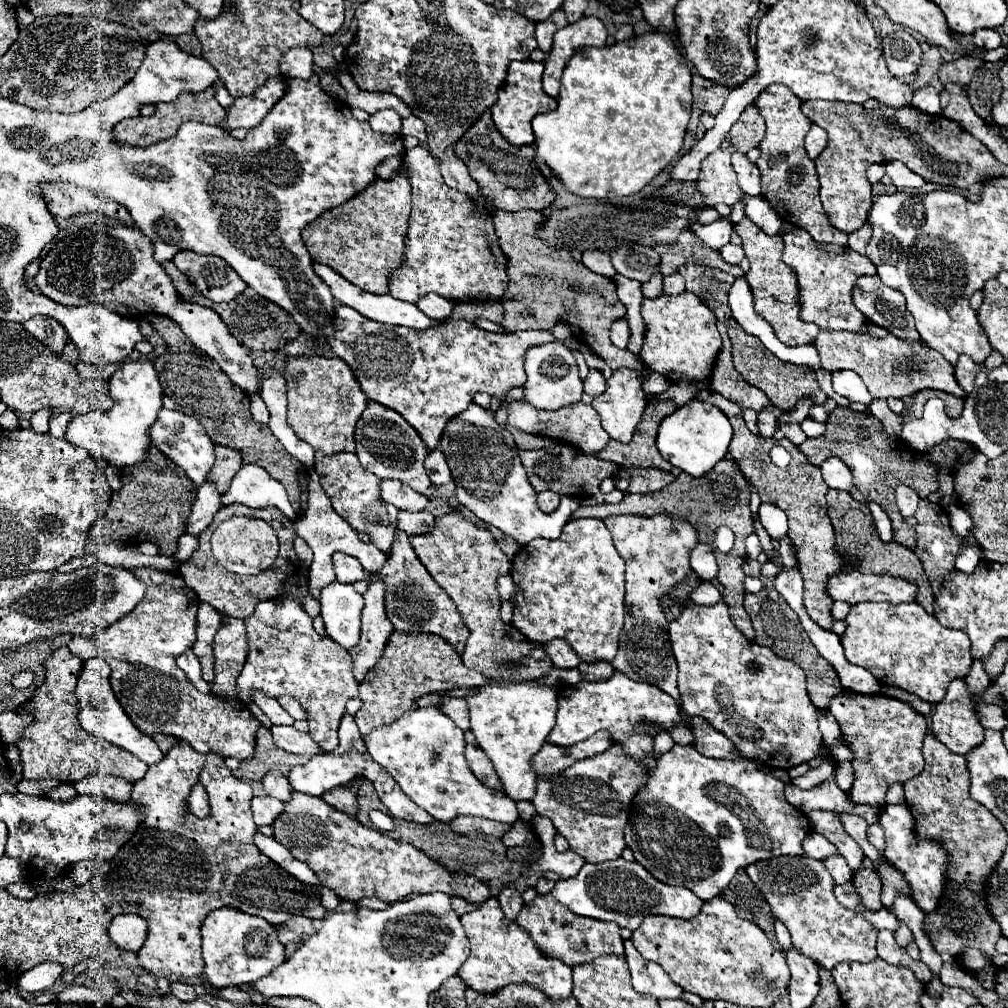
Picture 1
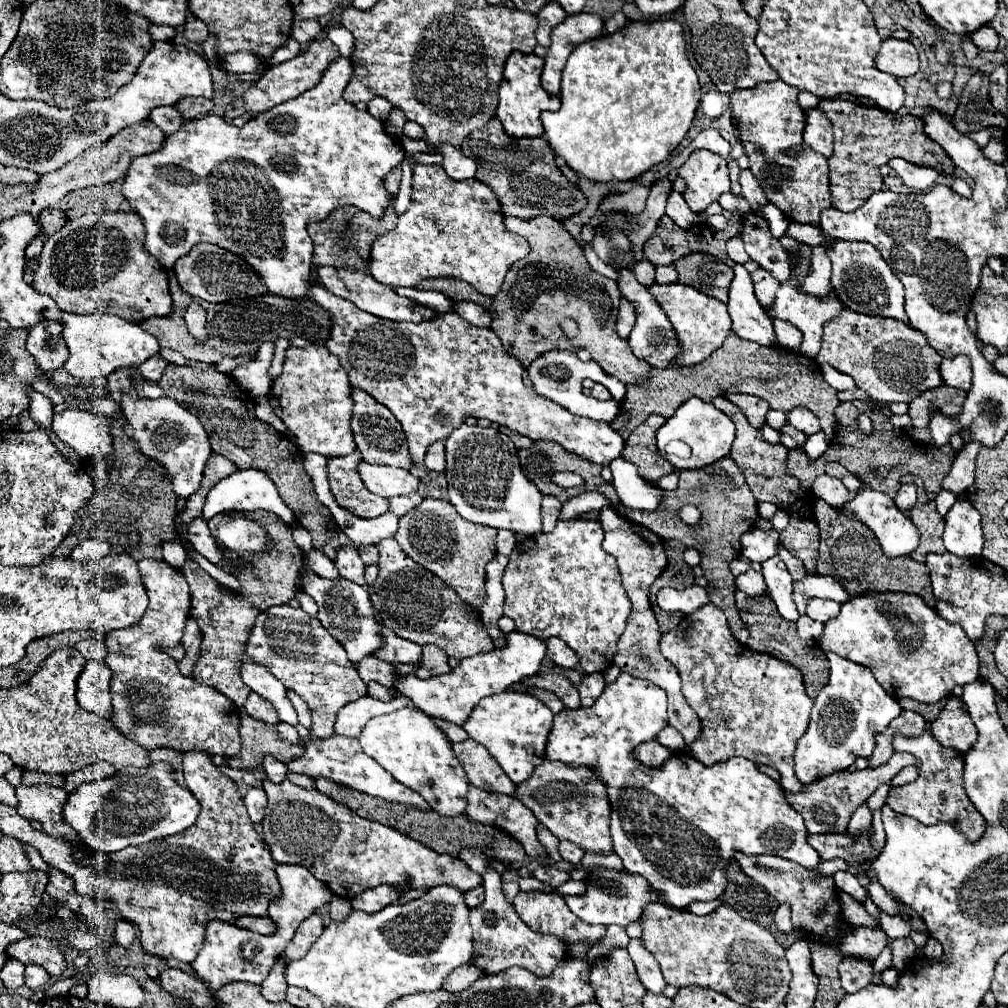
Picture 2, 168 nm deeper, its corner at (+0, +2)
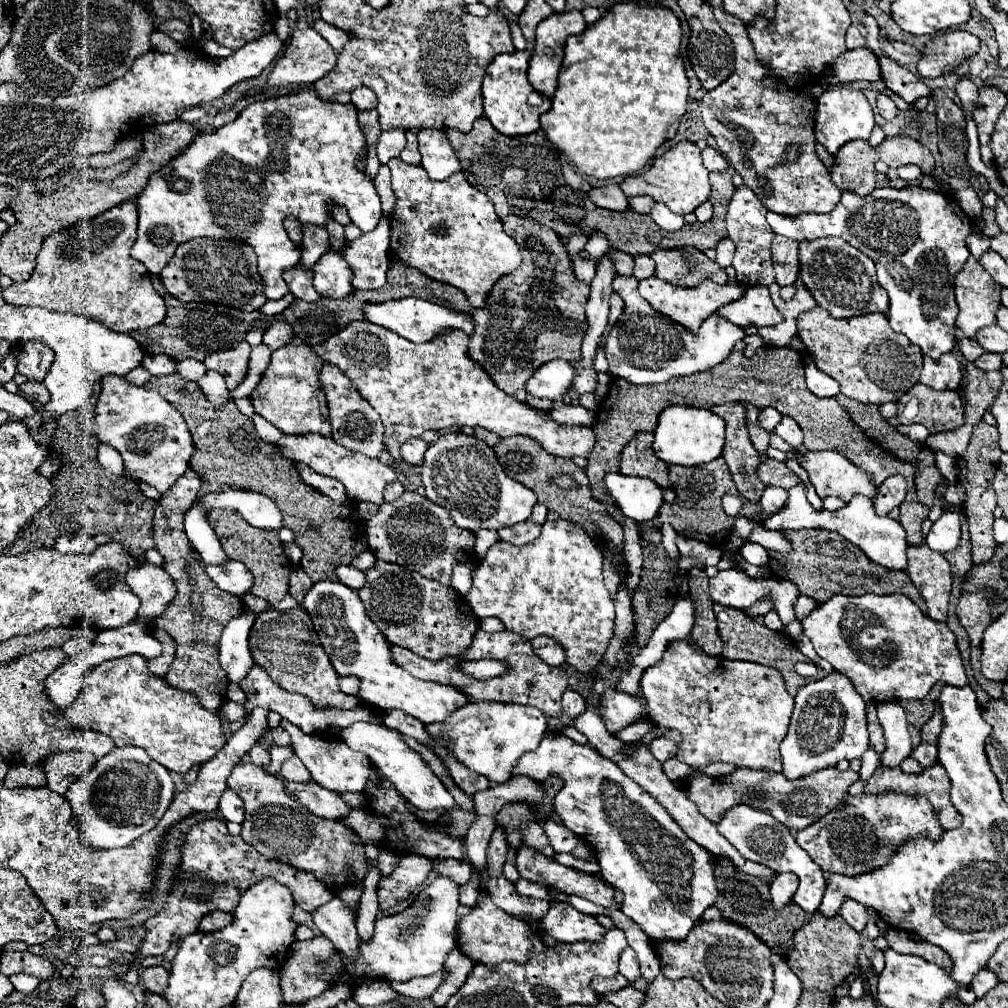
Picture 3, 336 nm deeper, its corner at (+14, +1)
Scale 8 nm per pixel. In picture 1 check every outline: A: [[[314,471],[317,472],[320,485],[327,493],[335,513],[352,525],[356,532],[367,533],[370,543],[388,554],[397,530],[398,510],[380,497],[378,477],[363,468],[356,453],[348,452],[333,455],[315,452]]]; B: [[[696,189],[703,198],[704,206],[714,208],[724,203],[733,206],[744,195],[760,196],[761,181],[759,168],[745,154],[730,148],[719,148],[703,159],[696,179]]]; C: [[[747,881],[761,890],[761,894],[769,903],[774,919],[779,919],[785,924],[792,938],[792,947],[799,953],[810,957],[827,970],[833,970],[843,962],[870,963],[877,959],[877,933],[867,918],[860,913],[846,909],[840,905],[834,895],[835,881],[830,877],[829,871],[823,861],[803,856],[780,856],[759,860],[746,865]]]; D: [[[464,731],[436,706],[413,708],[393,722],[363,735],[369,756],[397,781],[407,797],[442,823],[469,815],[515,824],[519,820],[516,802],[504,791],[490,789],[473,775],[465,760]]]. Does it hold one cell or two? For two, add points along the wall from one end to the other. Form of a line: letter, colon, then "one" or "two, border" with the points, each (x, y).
A: one
B: two, border (733, 149), (729, 160), (736, 176), (736, 182), (744, 194)
C: one
D: one

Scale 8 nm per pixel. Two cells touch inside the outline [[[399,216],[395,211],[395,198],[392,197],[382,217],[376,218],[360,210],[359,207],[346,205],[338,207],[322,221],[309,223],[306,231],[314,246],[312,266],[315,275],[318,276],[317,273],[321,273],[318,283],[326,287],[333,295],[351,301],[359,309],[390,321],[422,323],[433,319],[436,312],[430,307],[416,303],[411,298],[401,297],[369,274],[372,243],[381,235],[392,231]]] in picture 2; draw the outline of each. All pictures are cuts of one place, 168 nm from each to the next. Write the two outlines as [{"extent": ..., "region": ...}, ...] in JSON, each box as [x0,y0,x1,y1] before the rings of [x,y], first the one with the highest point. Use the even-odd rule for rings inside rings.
[{"extent":[306,198,399,272],"region":[[[391,198],[382,217],[373,217],[371,214],[360,210],[359,207],[346,205],[338,207],[319,222],[311,222],[306,231],[313,243],[314,253],[312,258],[313,269],[322,266],[338,268],[352,268],[355,270],[370,272],[371,246],[375,239],[392,231],[399,220],[399,214],[395,211],[395,198]]]},{"extent":[314,266,436,323],"region":[[[322,266],[314,269],[314,273],[317,276],[317,273],[321,273],[321,279],[318,277],[318,283],[326,287],[333,295],[351,301],[359,309],[371,313],[371,315],[375,315],[376,317],[382,317],[383,319],[395,322],[422,323],[436,316],[436,312],[432,308],[420,305],[420,303],[416,303],[411,298],[401,297],[393,289],[384,287],[384,285],[377,282],[366,271]]]}]

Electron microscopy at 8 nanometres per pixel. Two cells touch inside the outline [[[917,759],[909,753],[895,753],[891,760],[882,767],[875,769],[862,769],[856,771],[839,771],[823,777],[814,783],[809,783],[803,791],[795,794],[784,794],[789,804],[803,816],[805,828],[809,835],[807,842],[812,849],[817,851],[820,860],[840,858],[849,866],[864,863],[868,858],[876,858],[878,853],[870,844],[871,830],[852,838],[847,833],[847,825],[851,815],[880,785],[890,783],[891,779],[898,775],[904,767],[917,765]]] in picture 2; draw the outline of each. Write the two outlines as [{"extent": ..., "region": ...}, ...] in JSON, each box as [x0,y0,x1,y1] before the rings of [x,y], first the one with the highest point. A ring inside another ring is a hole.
[{"extent":[784,753,917,834],"region":[[[895,753],[891,760],[882,767],[856,771],[839,771],[809,783],[803,791],[795,794],[784,794],[789,804],[803,816],[805,828],[809,834],[846,833],[851,815],[880,785],[890,783],[904,767],[917,765],[917,759],[909,753]]]},{"extent":[807,830,878,866],"region":[[[871,830],[852,838],[846,833],[809,834],[807,842],[817,851],[820,860],[840,858],[849,866],[876,858],[878,853],[870,844]]]}]

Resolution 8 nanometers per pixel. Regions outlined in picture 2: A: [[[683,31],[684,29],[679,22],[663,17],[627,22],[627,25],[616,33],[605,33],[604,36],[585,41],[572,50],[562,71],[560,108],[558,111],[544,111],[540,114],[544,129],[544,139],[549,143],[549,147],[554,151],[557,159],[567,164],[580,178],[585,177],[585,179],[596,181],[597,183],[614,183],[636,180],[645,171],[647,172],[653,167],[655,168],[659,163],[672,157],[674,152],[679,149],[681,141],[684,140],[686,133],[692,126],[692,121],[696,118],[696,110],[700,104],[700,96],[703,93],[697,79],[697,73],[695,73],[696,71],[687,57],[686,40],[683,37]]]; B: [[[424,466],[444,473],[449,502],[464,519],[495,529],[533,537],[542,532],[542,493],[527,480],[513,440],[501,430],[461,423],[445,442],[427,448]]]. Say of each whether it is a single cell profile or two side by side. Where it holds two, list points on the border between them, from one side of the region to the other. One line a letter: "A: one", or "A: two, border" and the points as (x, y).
A: one
B: two, border (444, 442), (445, 457), (444, 472)

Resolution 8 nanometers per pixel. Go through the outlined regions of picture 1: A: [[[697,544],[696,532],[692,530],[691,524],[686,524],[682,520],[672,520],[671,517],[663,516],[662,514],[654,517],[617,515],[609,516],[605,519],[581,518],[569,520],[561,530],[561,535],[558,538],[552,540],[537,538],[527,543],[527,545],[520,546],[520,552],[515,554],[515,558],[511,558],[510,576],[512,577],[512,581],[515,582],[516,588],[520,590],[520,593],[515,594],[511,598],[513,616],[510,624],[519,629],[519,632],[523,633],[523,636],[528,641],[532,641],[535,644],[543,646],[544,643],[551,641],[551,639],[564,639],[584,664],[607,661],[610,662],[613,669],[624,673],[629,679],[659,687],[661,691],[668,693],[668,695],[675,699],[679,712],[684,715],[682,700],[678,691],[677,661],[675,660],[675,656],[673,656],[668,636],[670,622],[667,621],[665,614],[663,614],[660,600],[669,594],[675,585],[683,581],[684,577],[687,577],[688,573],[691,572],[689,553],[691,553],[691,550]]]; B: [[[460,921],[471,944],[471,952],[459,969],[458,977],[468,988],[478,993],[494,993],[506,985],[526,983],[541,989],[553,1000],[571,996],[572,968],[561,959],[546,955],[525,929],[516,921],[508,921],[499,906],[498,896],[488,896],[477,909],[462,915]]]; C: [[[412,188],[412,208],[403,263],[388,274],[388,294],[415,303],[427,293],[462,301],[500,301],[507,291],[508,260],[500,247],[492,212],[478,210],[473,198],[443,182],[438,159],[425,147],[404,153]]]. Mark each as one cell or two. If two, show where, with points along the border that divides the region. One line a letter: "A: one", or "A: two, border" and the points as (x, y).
A: two, border (602, 519), (625, 566), (625, 616), (618, 636), (617, 649), (610, 661)
B: one
C: one

